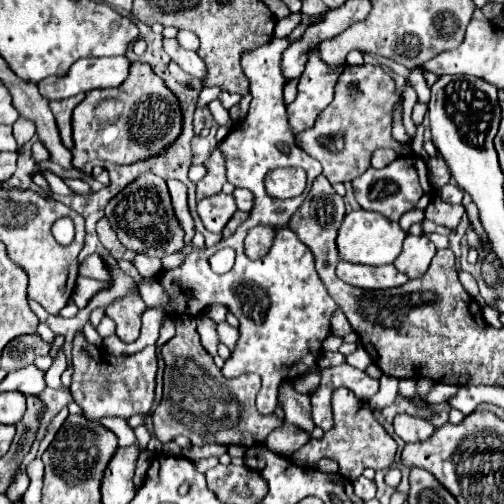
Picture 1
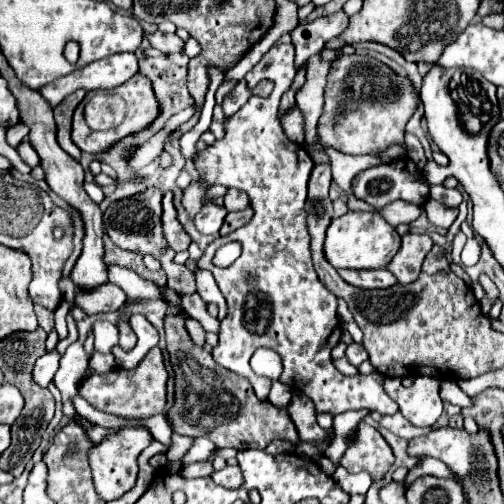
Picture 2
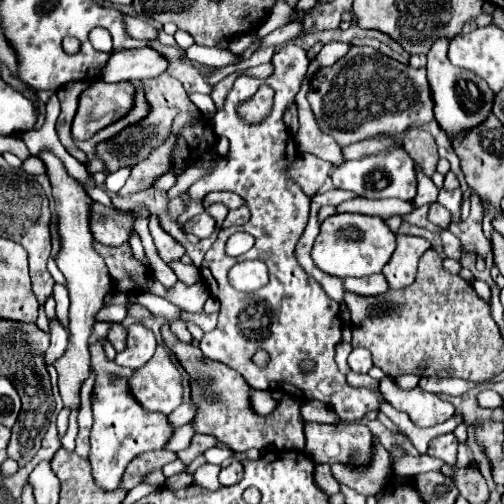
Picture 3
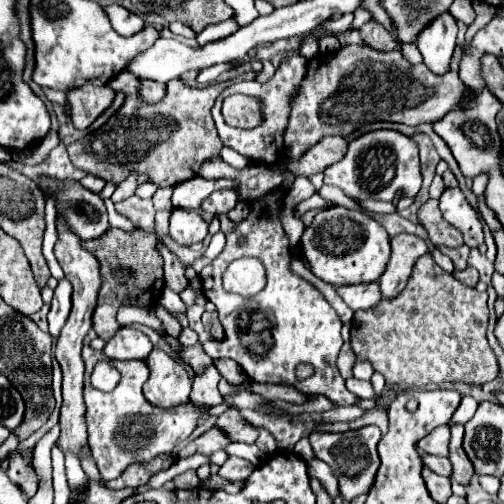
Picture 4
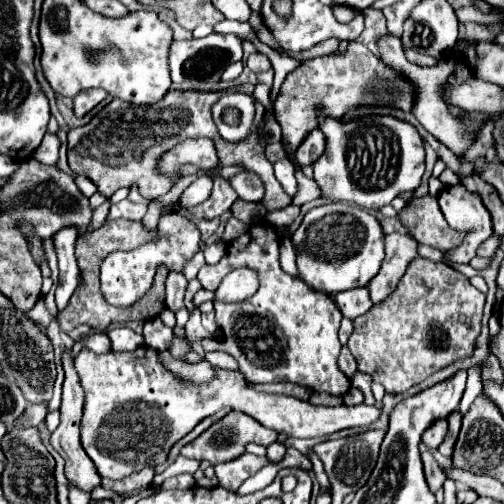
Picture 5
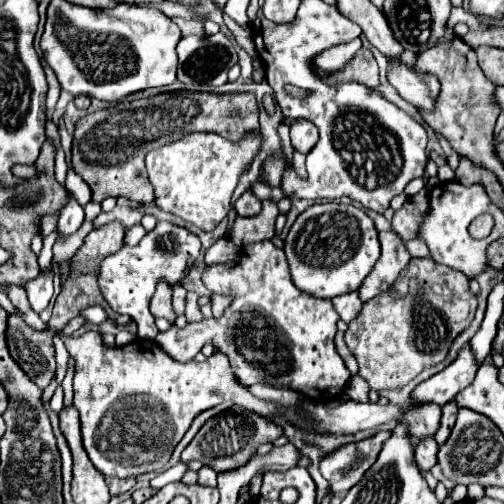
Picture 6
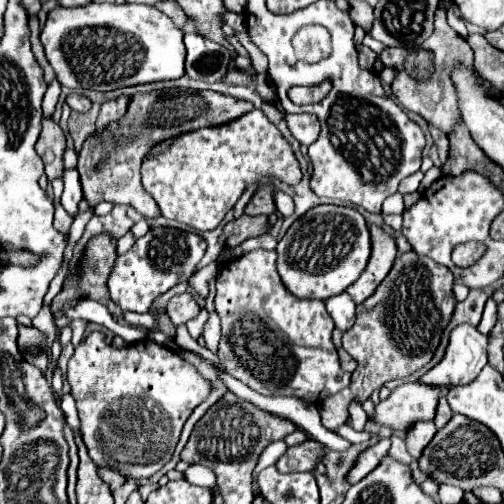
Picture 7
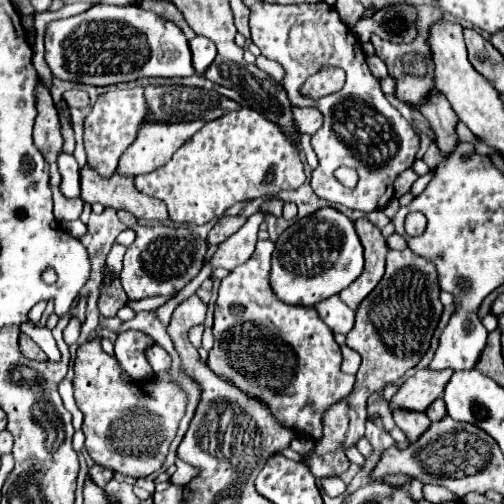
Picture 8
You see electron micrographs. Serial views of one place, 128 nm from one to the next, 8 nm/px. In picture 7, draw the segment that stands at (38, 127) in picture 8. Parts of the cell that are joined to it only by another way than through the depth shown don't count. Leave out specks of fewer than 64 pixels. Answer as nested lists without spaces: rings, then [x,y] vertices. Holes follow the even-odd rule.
[[[52,116],[42,118],[42,132],[36,142],[36,152],[46,164],[46,176],[48,180],[62,176],[62,154],[66,150],[66,136],[58,122],[52,120]]]

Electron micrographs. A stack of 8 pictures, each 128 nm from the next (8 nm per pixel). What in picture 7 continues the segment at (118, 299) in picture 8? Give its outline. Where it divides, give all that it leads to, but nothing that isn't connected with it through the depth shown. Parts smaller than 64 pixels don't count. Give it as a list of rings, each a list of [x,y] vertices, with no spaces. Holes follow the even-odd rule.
[[[96,236],[92,244],[88,244],[88,252],[84,252],[84,264],[80,268],[80,276],[74,280],[66,280],[62,292],[52,300],[52,306],[64,306],[68,300],[74,300],[78,294],[86,294],[92,300],[102,302],[112,316],[120,316],[122,310],[110,298],[108,278],[116,262],[116,244],[110,236]]]

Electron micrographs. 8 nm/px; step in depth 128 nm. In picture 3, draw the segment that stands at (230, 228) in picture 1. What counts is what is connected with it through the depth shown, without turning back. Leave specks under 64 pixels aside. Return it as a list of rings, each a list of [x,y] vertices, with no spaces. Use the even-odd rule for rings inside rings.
[[[240,206],[236,210],[230,210],[228,216],[226,216],[226,220],[224,220],[224,224],[222,224],[222,228],[234,226],[234,224],[244,224],[248,220],[248,216],[250,216],[250,210],[246,206]]]

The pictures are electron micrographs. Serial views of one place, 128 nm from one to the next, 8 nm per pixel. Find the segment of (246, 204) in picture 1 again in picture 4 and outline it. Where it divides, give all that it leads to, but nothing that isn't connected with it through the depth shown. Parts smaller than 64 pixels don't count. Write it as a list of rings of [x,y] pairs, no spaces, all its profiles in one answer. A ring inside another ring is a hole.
[[[224,188],[224,190],[212,192],[212,194],[204,200],[202,210],[208,212],[208,214],[214,214],[214,216],[216,216],[216,214],[226,214],[228,210],[232,210],[232,208],[236,206],[236,202],[238,202],[236,192],[230,190],[230,188]]]

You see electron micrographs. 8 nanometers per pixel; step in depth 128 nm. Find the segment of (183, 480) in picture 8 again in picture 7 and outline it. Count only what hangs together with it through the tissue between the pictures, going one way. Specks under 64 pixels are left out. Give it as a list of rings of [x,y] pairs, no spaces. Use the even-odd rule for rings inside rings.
[[[192,464],[192,466],[188,466],[186,472],[184,472],[184,478],[188,482],[196,484],[196,486],[206,486],[206,488],[214,488],[214,484],[216,484],[214,472],[208,466],[204,466],[204,464]]]

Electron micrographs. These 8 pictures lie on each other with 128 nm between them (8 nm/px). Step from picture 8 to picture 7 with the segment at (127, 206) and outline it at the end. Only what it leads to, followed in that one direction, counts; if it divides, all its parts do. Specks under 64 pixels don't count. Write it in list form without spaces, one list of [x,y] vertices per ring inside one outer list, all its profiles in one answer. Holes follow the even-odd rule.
[[[170,88],[154,90],[132,96],[128,114],[124,120],[112,124],[102,136],[90,136],[78,154],[78,172],[84,190],[84,198],[90,206],[106,200],[112,204],[126,204],[136,208],[144,218],[158,218],[160,208],[154,198],[142,188],[140,166],[144,152],[156,144],[156,140],[168,140],[168,136],[178,136],[184,132],[198,130],[202,126],[218,126],[250,112],[254,106],[246,100],[236,100],[212,90],[190,90],[190,88]]]

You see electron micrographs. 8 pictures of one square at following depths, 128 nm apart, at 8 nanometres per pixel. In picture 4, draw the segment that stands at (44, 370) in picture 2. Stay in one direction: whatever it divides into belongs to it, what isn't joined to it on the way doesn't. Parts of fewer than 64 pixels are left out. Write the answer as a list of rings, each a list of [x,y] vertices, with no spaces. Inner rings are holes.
[[[62,278],[54,290],[54,298],[52,298],[52,308],[48,312],[48,324],[50,324],[50,334],[52,336],[58,336],[66,318],[68,318],[68,312],[70,312],[70,296],[72,296],[72,284]]]

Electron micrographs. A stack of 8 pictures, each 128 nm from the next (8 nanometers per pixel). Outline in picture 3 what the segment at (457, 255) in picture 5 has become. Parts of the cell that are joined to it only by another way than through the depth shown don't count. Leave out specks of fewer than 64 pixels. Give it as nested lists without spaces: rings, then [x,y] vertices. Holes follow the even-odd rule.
[[[440,190],[438,202],[452,214],[452,222],[460,224],[460,204],[462,204],[462,192],[460,190]]]

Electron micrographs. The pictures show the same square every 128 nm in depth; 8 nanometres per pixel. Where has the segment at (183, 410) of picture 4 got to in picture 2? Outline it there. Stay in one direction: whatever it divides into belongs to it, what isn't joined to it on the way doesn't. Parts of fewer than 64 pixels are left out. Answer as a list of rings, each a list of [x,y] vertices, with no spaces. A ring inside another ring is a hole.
[[[96,322],[94,324],[94,348],[100,354],[110,354],[118,344],[118,328],[112,322]],[[124,426],[124,428],[116,428],[114,434],[108,434],[100,444],[90,448],[88,458],[90,458],[90,468],[92,468],[92,480],[102,500],[106,502],[116,500],[136,484],[138,454],[152,442],[154,438],[146,426]]]

